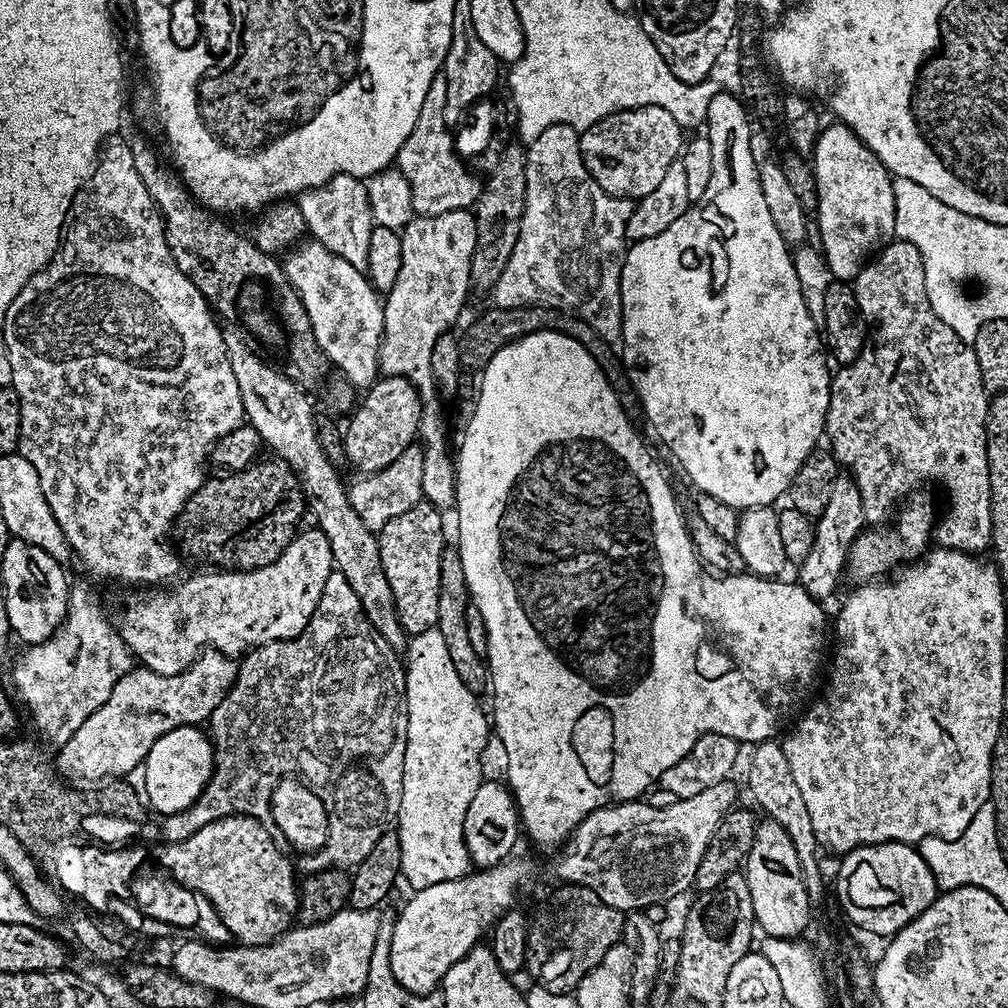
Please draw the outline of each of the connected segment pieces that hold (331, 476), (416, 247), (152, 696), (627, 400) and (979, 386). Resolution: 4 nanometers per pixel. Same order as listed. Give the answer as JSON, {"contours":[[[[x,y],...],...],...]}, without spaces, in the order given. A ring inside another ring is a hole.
{"contours":[[[[224,332],[227,354],[234,378],[238,378],[238,390],[242,394],[242,406],[249,425],[261,435],[263,443],[272,447],[277,457],[283,460],[299,476],[302,492],[312,498],[316,516],[320,519],[319,531],[332,543],[332,559],[335,567],[354,586],[354,592],[362,602],[368,621],[375,626],[390,646],[400,650],[405,647],[406,633],[400,624],[400,615],[386,582],[386,570],[382,570],[382,554],[377,533],[362,522],[358,510],[352,508],[349,489],[344,488],[336,473],[333,457],[326,454],[319,434],[316,432],[317,413],[312,413],[312,404],[303,387],[285,376],[281,369],[261,359],[248,348],[238,332]]],[[[459,208],[437,216],[413,215],[412,221],[399,233],[401,240],[401,265],[398,278],[393,288],[386,293],[384,306],[384,338],[380,343],[380,370],[385,377],[401,376],[406,378],[422,401],[420,414],[419,439],[428,443],[424,462],[430,462],[430,470],[434,468],[436,456],[448,452],[450,446],[444,441],[444,424],[440,421],[440,404],[435,400],[438,396],[436,380],[430,370],[430,353],[434,344],[443,332],[449,331],[452,323],[460,316],[464,303],[470,293],[470,262],[474,258],[476,245],[476,218],[469,209]]],[[[206,650],[202,652],[197,662],[180,675],[160,675],[143,666],[133,668],[119,680],[107,702],[80,726],[65,744],[59,747],[57,751],[59,754],[56,760],[54,759],[57,773],[70,782],[84,779],[88,780],[87,783],[98,784],[128,776],[130,775],[128,773],[134,769],[137,771],[162,734],[180,728],[182,725],[198,726],[209,721],[211,714],[208,712],[208,680],[212,680],[212,676],[216,676],[216,672],[224,668],[224,684],[216,684],[216,692],[220,692],[220,688],[232,691],[238,675],[237,661],[232,660],[235,659],[225,658],[215,651]]],[[[528,305],[522,308],[498,308],[491,307],[490,311],[482,316],[482,320],[476,321],[463,335],[459,337],[459,358],[463,369],[476,370],[482,372],[486,365],[489,364],[490,358],[497,353],[500,347],[521,336],[534,332],[562,332],[568,336],[572,336],[578,340],[588,354],[599,364],[599,368],[604,373],[604,377],[608,380],[608,384],[615,390],[616,396],[620,399],[621,406],[624,411],[632,414],[637,411],[638,397],[636,388],[632,384],[632,379],[628,377],[627,368],[623,367],[623,361],[611,349],[611,343],[596,335],[596,332],[584,320],[577,315],[564,314],[561,309],[549,308],[547,305]]],[[[896,238],[893,239],[892,243],[884,245],[884,247],[881,248],[875,256],[869,259],[868,263],[864,265],[863,270],[861,270],[858,273],[858,275],[856,275],[854,287],[856,290],[856,297],[858,298],[860,314],[864,317],[865,325],[867,325],[867,327],[870,329],[870,335],[867,337],[867,339],[865,339],[864,348],[858,354],[858,358],[854,358],[854,362],[852,364],[843,365],[843,367],[839,369],[840,373],[837,371],[832,377],[832,393],[830,394],[830,402],[828,403],[828,413],[826,414],[826,418],[824,419],[824,423],[826,425],[826,440],[829,440],[829,442],[827,441],[827,443],[830,445],[830,451],[832,455],[836,457],[837,461],[839,461],[839,463],[843,465],[843,467],[844,464],[846,467],[848,467],[845,469],[850,470],[850,475],[853,477],[853,479],[856,480],[858,490],[861,491],[862,506],[865,507],[865,518],[869,525],[883,525],[880,523],[882,523],[888,515],[888,519],[893,515],[894,509],[897,507],[898,501],[901,498],[907,497],[909,493],[911,493],[913,490],[919,489],[921,486],[924,486],[924,483],[926,483],[927,480],[937,480],[937,482],[940,483],[946,491],[948,491],[949,516],[948,521],[946,521],[945,524],[943,524],[943,522],[940,522],[935,525],[935,543],[939,545],[939,547],[953,548],[954,550],[958,550],[959,552],[970,552],[973,554],[983,553],[983,548],[985,547],[987,549],[992,542],[992,495],[990,494],[990,474],[988,473],[988,402],[990,396],[984,387],[984,379],[982,378],[982,370],[978,366],[976,349],[971,343],[969,343],[969,341],[963,340],[962,338],[958,338],[958,334],[954,334],[954,330],[950,330],[950,326],[946,326],[946,322],[942,322],[942,318],[938,318],[938,314],[934,314],[934,310],[930,306],[930,298],[926,294],[926,274],[924,273],[924,263],[922,262],[922,254],[918,254],[918,250],[910,242],[906,242],[905,240]]]]}

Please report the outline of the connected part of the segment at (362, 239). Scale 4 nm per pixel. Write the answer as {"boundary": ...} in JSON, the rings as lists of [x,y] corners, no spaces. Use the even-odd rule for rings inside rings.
{"boundary":[[[336,176],[323,188],[312,188],[301,193],[298,205],[307,231],[315,243],[326,246],[326,250],[338,254],[338,258],[346,258],[350,266],[367,269],[374,221],[372,207],[368,201],[368,190],[361,177]]]}

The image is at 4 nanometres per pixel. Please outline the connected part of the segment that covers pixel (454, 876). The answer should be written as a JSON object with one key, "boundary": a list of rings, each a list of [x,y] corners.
{"boundary":[[[435,627],[426,630],[422,634],[411,637],[406,644],[406,653],[408,652],[408,660],[406,656],[406,671],[404,673],[404,698],[408,710],[408,733],[406,734],[406,748],[404,758],[404,793],[402,794],[402,802],[400,803],[400,815],[398,817],[398,835],[400,845],[402,846],[402,866],[400,874],[403,883],[409,884],[409,889],[419,890],[428,886],[438,886],[439,883],[450,882],[451,880],[462,880],[470,872],[470,861],[468,858],[467,844],[464,841],[464,824],[467,822],[467,814],[471,808],[471,802],[474,798],[478,786],[482,782],[480,776],[480,759],[484,756],[484,747],[488,744],[488,736],[490,740],[490,720],[480,709],[477,693],[472,692],[466,686],[466,682],[462,682],[462,678],[458,674],[458,670],[454,668],[454,661],[450,658],[450,649],[446,646],[446,638],[442,638],[440,629]]]}

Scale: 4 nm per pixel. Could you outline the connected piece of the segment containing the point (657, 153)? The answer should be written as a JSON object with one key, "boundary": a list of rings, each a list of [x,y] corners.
{"boundary":[[[662,106],[622,108],[604,116],[580,132],[580,149],[586,170],[611,196],[627,198],[633,202],[650,194],[662,182],[666,170],[681,155],[686,143],[685,133],[674,122],[674,114]]]}

